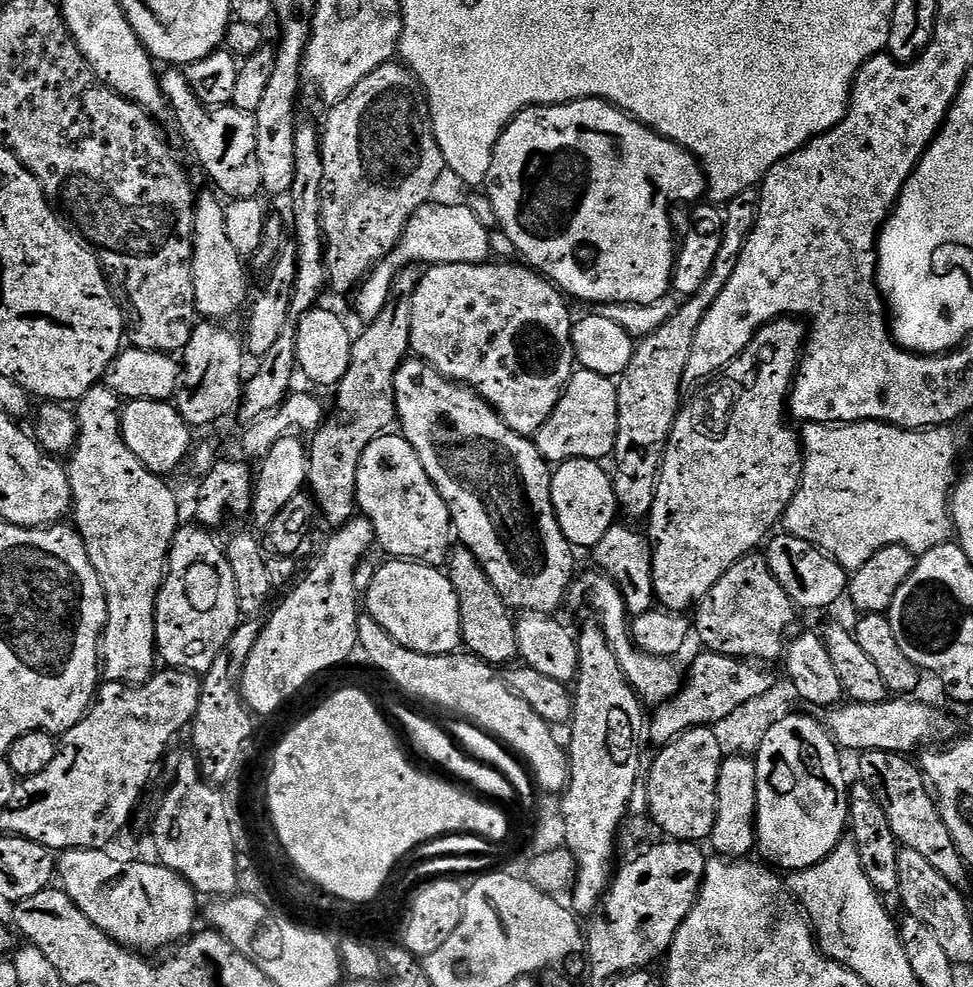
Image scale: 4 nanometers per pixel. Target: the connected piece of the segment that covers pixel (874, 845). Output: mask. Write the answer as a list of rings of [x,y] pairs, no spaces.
[[[862,782],[849,787],[849,827],[852,839],[862,860],[866,878],[870,878],[870,886],[878,893],[889,912],[896,914],[901,911],[900,883],[898,882],[898,858],[901,846],[897,843],[890,827],[890,820],[886,816],[877,796]]]

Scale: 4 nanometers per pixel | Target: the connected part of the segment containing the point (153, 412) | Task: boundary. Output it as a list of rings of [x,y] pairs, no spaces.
[[[130,400],[124,405],[122,414],[122,434],[126,446],[134,450],[138,462],[142,462],[151,472],[164,478],[180,463],[189,459],[193,451],[193,429],[184,421],[175,403],[167,400]]]

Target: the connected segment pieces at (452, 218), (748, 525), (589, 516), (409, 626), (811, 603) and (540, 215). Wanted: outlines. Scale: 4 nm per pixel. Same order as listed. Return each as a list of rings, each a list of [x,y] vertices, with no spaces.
[[[423,204],[410,218],[396,249],[361,283],[355,293],[356,308],[364,322],[371,322],[388,305],[392,284],[397,274],[409,266],[434,264],[487,264],[492,252],[492,240],[480,221],[480,216],[464,204]]]
[[[781,318],[765,324],[744,353],[723,369],[705,392],[698,393],[689,404],[687,401],[676,415],[650,517],[656,599],[667,611],[687,613],[688,607],[703,601],[739,560],[755,553],[759,549],[756,547],[769,539],[771,528],[781,523],[784,511],[800,488],[804,450],[797,429],[795,432],[791,428],[786,409],[805,348],[806,328],[799,319]]]
[[[566,460],[552,472],[552,505],[558,526],[573,549],[591,550],[606,538],[618,520],[616,486],[613,477],[595,460]]]
[[[395,558],[385,559],[385,564],[382,563],[377,567],[374,574],[374,582],[370,582],[366,599],[368,599],[368,608],[366,608],[367,615],[376,619],[383,628],[388,631],[390,638],[394,638],[402,646],[406,646],[411,652],[421,652],[422,654],[430,654],[431,656],[447,656],[455,653],[461,647],[462,641],[460,639],[460,603],[456,597],[454,586],[448,581],[447,575],[439,567],[430,564],[418,564],[414,560],[398,560]]]
[[[775,536],[767,541],[766,559],[774,578],[778,578],[782,590],[786,590],[797,609],[828,608],[847,588],[849,591],[849,573],[827,552],[797,536]]]
[[[575,100],[569,104],[549,104],[533,106],[519,112],[509,122],[507,128],[492,147],[492,161],[486,181],[488,200],[492,203],[492,212],[500,223],[502,231],[508,235],[508,240],[525,256],[523,259],[541,276],[552,281],[561,292],[567,294],[573,301],[589,300],[593,306],[602,304],[649,304],[658,302],[669,295],[674,284],[674,269],[678,255],[677,241],[672,241],[672,207],[675,204],[695,205],[699,196],[706,192],[706,177],[699,160],[691,152],[659,136],[652,128],[647,128],[640,120],[635,120],[627,112],[610,104],[606,100]]]

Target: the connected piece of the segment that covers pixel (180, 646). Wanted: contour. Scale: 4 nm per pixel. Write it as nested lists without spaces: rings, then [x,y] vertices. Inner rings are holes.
[[[195,526],[196,528],[177,527],[176,536],[172,539],[172,551],[168,553],[168,567],[163,584],[160,586],[160,592],[156,596],[156,651],[161,661],[165,660],[168,668],[178,668],[185,672],[195,672],[203,674],[208,671],[208,667],[218,658],[218,654],[228,647],[229,640],[237,635],[236,623],[242,620],[240,610],[240,595],[236,589],[236,575],[232,569],[232,564],[228,560],[228,553],[215,540],[213,533],[203,526]]]

